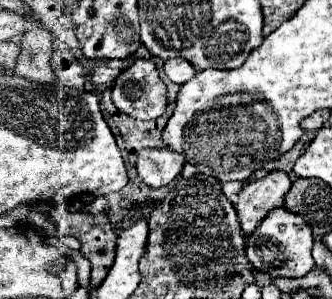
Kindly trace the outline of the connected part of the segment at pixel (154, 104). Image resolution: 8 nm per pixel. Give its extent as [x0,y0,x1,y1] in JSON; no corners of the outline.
[113,59,167,119]

